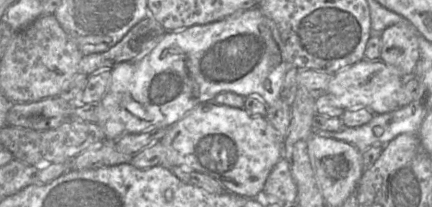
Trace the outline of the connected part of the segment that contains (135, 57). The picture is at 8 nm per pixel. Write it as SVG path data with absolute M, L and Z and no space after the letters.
M148 16L109 50L84 55L79 64L79 73L90 76L99 71L111 71L123 62L138 61L152 51L166 32L158 22Z

